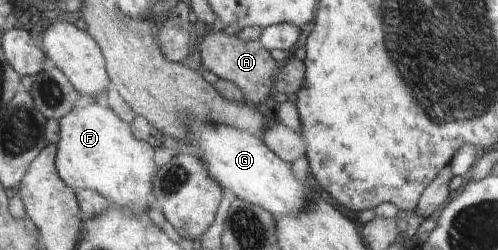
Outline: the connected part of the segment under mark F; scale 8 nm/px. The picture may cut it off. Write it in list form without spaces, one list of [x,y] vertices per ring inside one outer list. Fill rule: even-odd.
[[[103,102],[75,105],[59,121],[58,174],[74,189],[98,192],[113,206],[134,216],[150,204],[152,178],[156,175],[154,148],[148,141],[136,140],[130,126]]]

